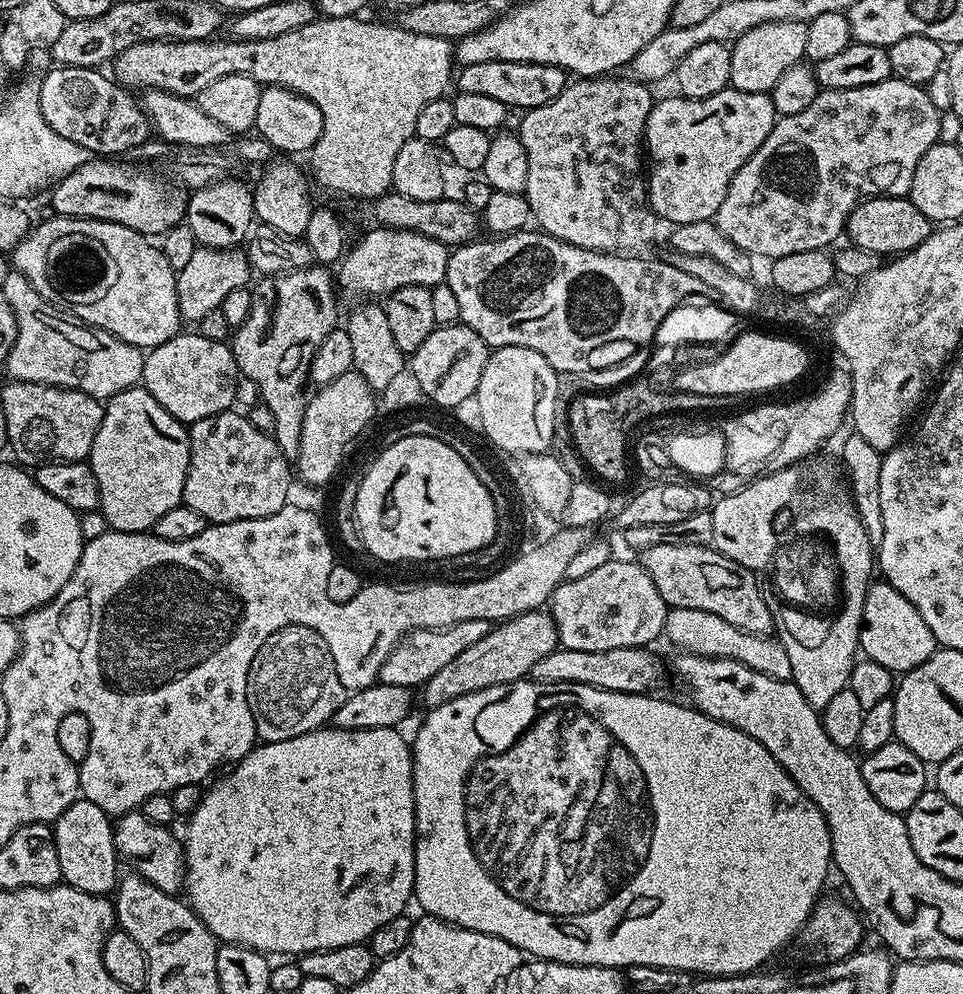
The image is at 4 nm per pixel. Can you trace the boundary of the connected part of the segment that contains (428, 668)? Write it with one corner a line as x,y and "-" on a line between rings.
471,620
470,622
458,622
449,628
419,628
413,632
408,632
394,646
394,650
382,662
378,680
381,684
390,686
402,686
403,688
419,689
442,666
447,666
453,658
458,658
462,650
467,650
469,646
474,646
474,642
479,642
481,638
486,638
490,627
487,620

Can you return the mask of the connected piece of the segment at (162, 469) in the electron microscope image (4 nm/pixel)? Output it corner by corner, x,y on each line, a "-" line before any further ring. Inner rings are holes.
144,387
127,388
104,404
102,426
98,426
98,434
94,434
94,446
90,446
86,463
94,470
94,478
98,478
98,511
106,518
109,529
113,532
147,532
162,514
174,510
174,506
184,499
186,470
190,466
188,428
181,420
174,419

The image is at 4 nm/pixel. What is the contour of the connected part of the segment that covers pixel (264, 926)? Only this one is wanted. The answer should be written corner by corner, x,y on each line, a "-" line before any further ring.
325,726
315,728
313,732
306,734
298,734
298,738
286,738
282,742
263,742
257,743
251,752
235,761
233,770
229,776
224,776
200,801
196,804
196,809
192,812
192,817
188,820
188,829
185,830
184,836
182,832
182,855
184,858
184,887
183,891
188,892
186,895
187,903
191,908
200,915
200,920
206,925
209,932
216,935
217,941
224,944
240,944
243,948
253,948
256,952
265,954
273,954
277,952
280,958
299,958
305,956
307,952
317,952
318,950
334,950
338,946
354,946
371,941
374,930
378,930
378,926
386,926
386,922
390,922
390,918
401,915
405,911
404,908
414,896
414,850
416,849
416,811
414,810
414,782
412,781
412,749
409,741
404,741
404,736
400,733
399,727
395,728
379,728
378,730
342,730
341,728
333,728

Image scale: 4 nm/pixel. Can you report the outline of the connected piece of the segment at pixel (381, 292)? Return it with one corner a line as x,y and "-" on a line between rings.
379,226
373,229
347,249
338,265
338,284
343,291
345,288
348,292
361,292
364,298
386,298
402,286
433,288
435,284
445,283
449,245
440,244
434,238
426,238
417,232
398,232
395,228

